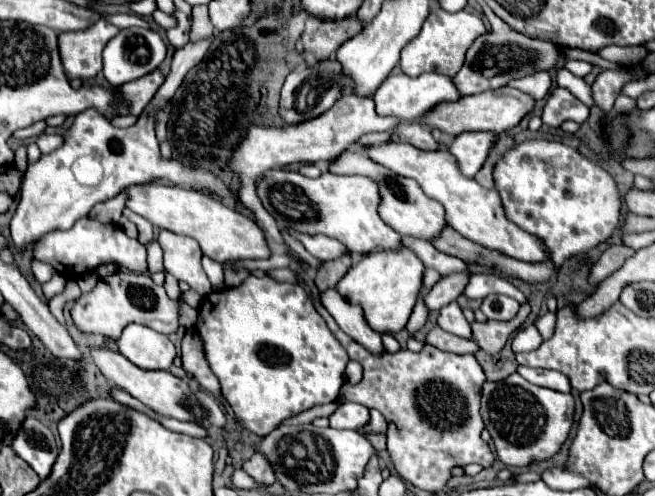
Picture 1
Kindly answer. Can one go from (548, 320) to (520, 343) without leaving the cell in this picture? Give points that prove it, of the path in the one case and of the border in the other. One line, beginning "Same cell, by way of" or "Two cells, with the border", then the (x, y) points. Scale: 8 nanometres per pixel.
Two cells, with the border (535, 324), (538, 331), (540, 331), (540, 334), (542, 335), (544, 341)

